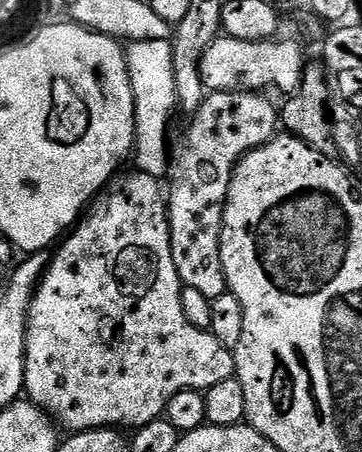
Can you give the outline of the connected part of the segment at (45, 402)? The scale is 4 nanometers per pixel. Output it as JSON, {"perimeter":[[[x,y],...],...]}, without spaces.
{"perimeter":[[[122,172],[111,178],[106,183],[106,187],[98,193],[98,197],[94,199],[85,217],[65,235],[64,241],[53,251],[46,273],[42,275],[42,281],[38,283],[34,303],[30,305],[28,336],[26,337],[26,367],[24,368],[26,388],[24,394],[45,414],[50,415],[55,423],[66,432],[106,427],[125,428],[124,426],[130,426],[129,428],[137,428],[143,426],[165,415],[166,406],[172,400],[172,396],[176,396],[176,392],[185,390],[205,392],[208,388],[212,388],[212,384],[220,384],[220,380],[228,380],[235,377],[236,374],[231,350],[224,348],[224,344],[220,344],[220,340],[216,340],[216,336],[188,324],[188,316],[184,316],[184,304],[180,304],[183,284],[176,272],[176,264],[172,260],[170,212],[167,199],[164,197],[164,190],[158,187],[161,186],[159,179],[141,172],[133,173]]]}

